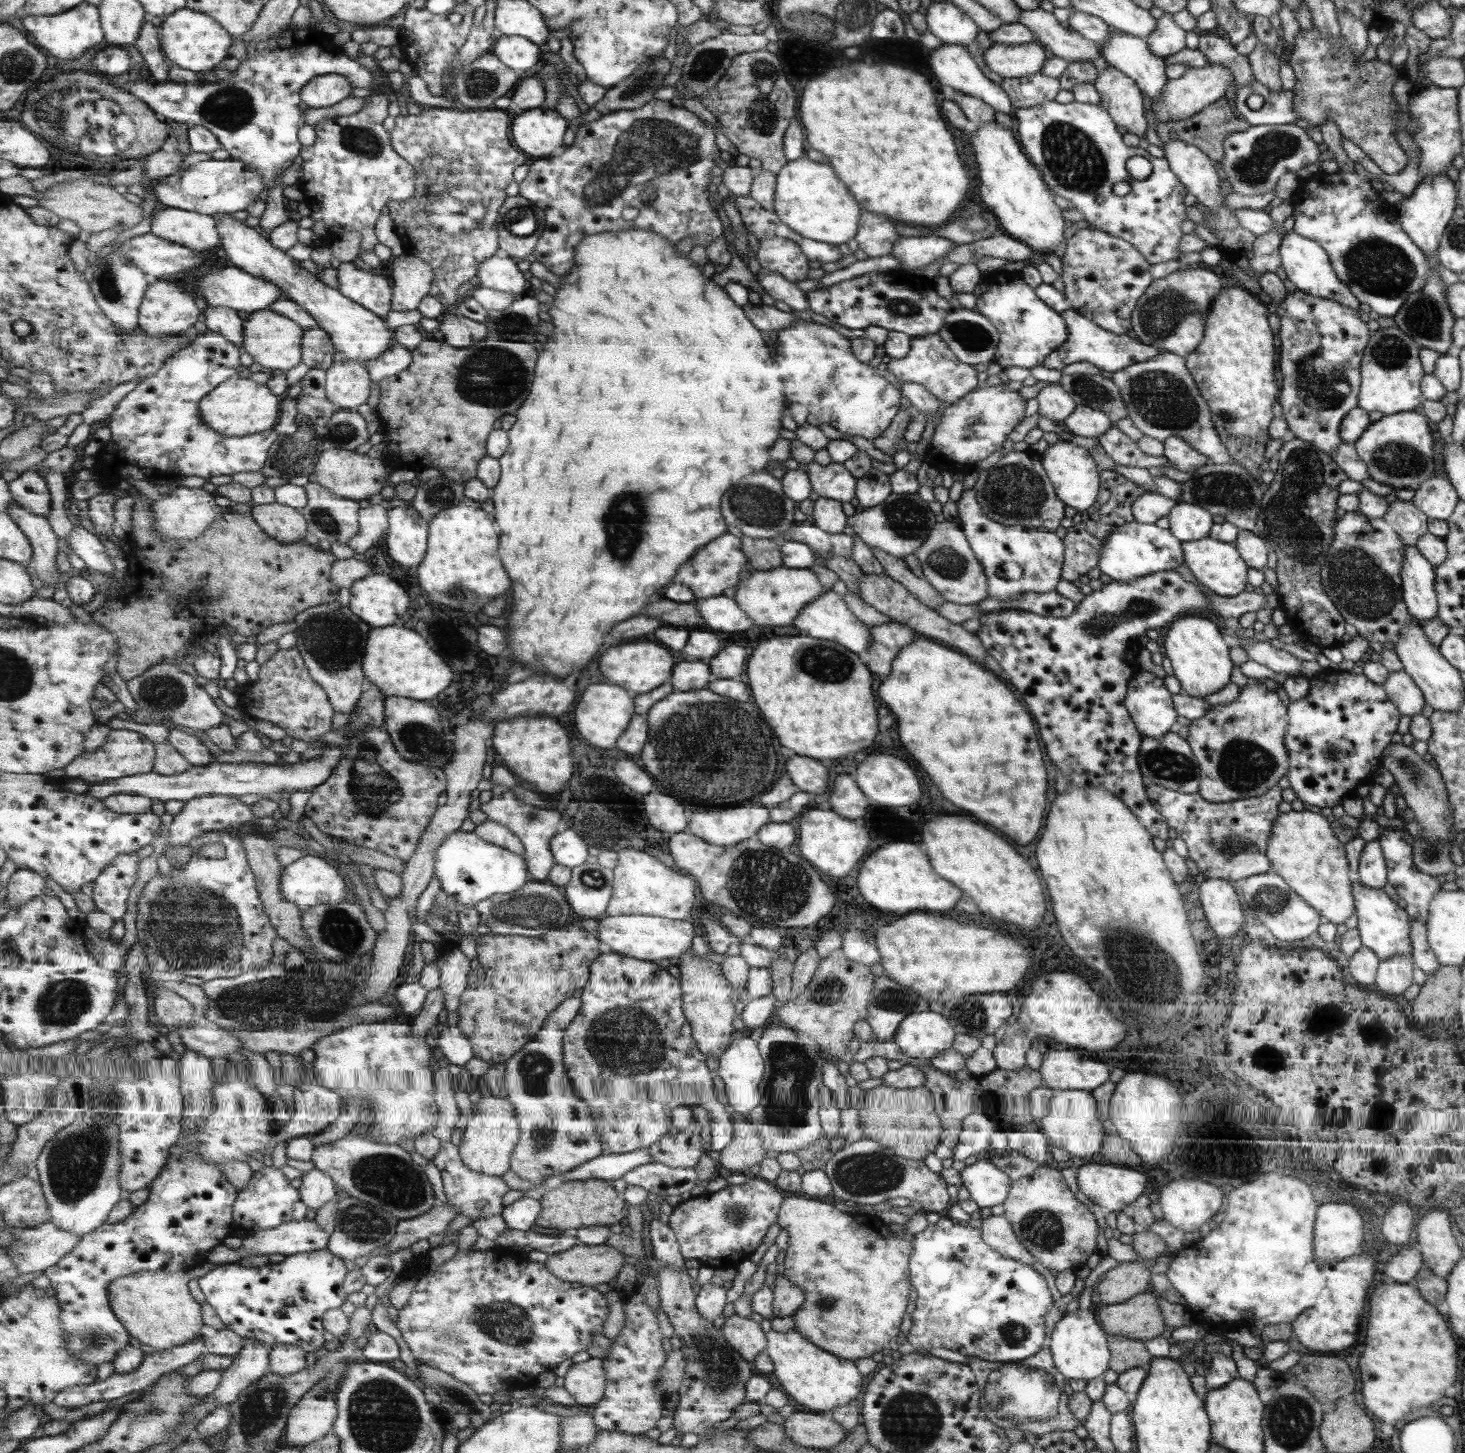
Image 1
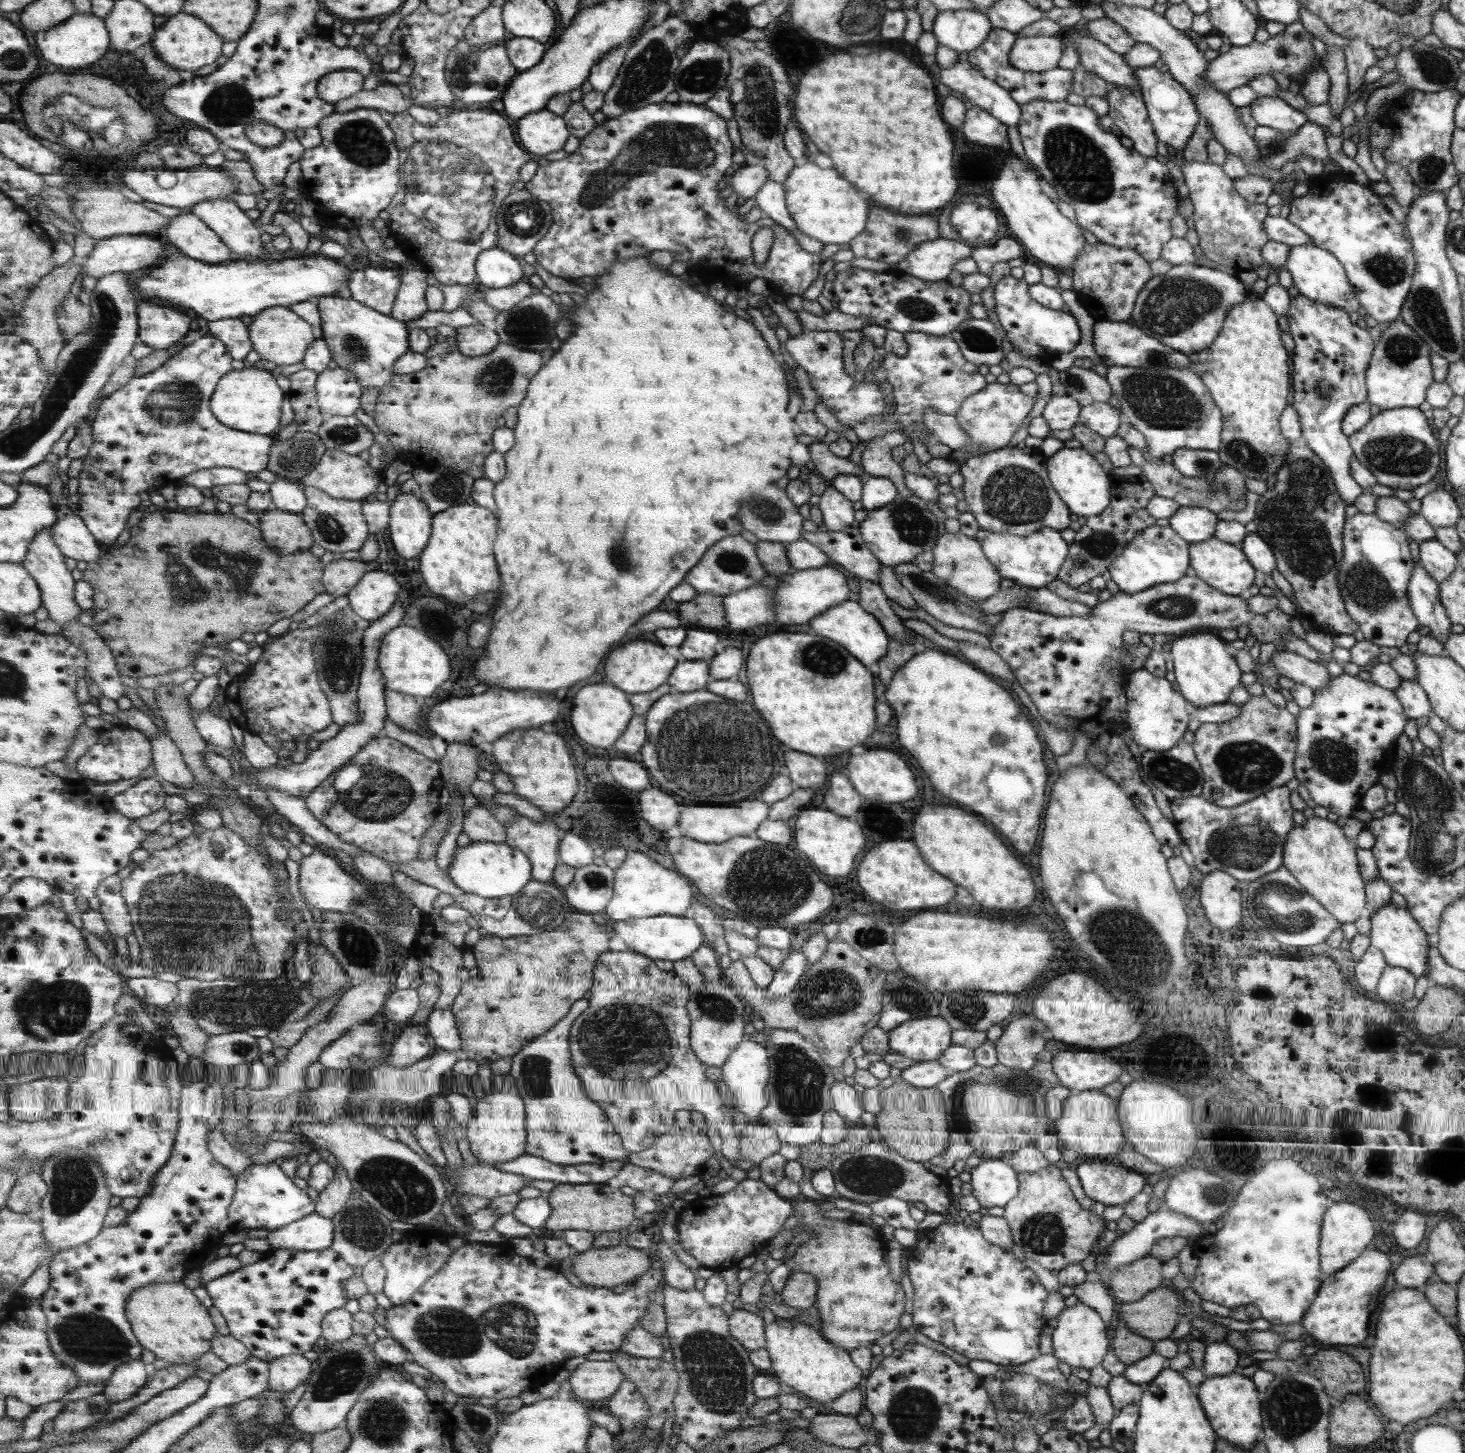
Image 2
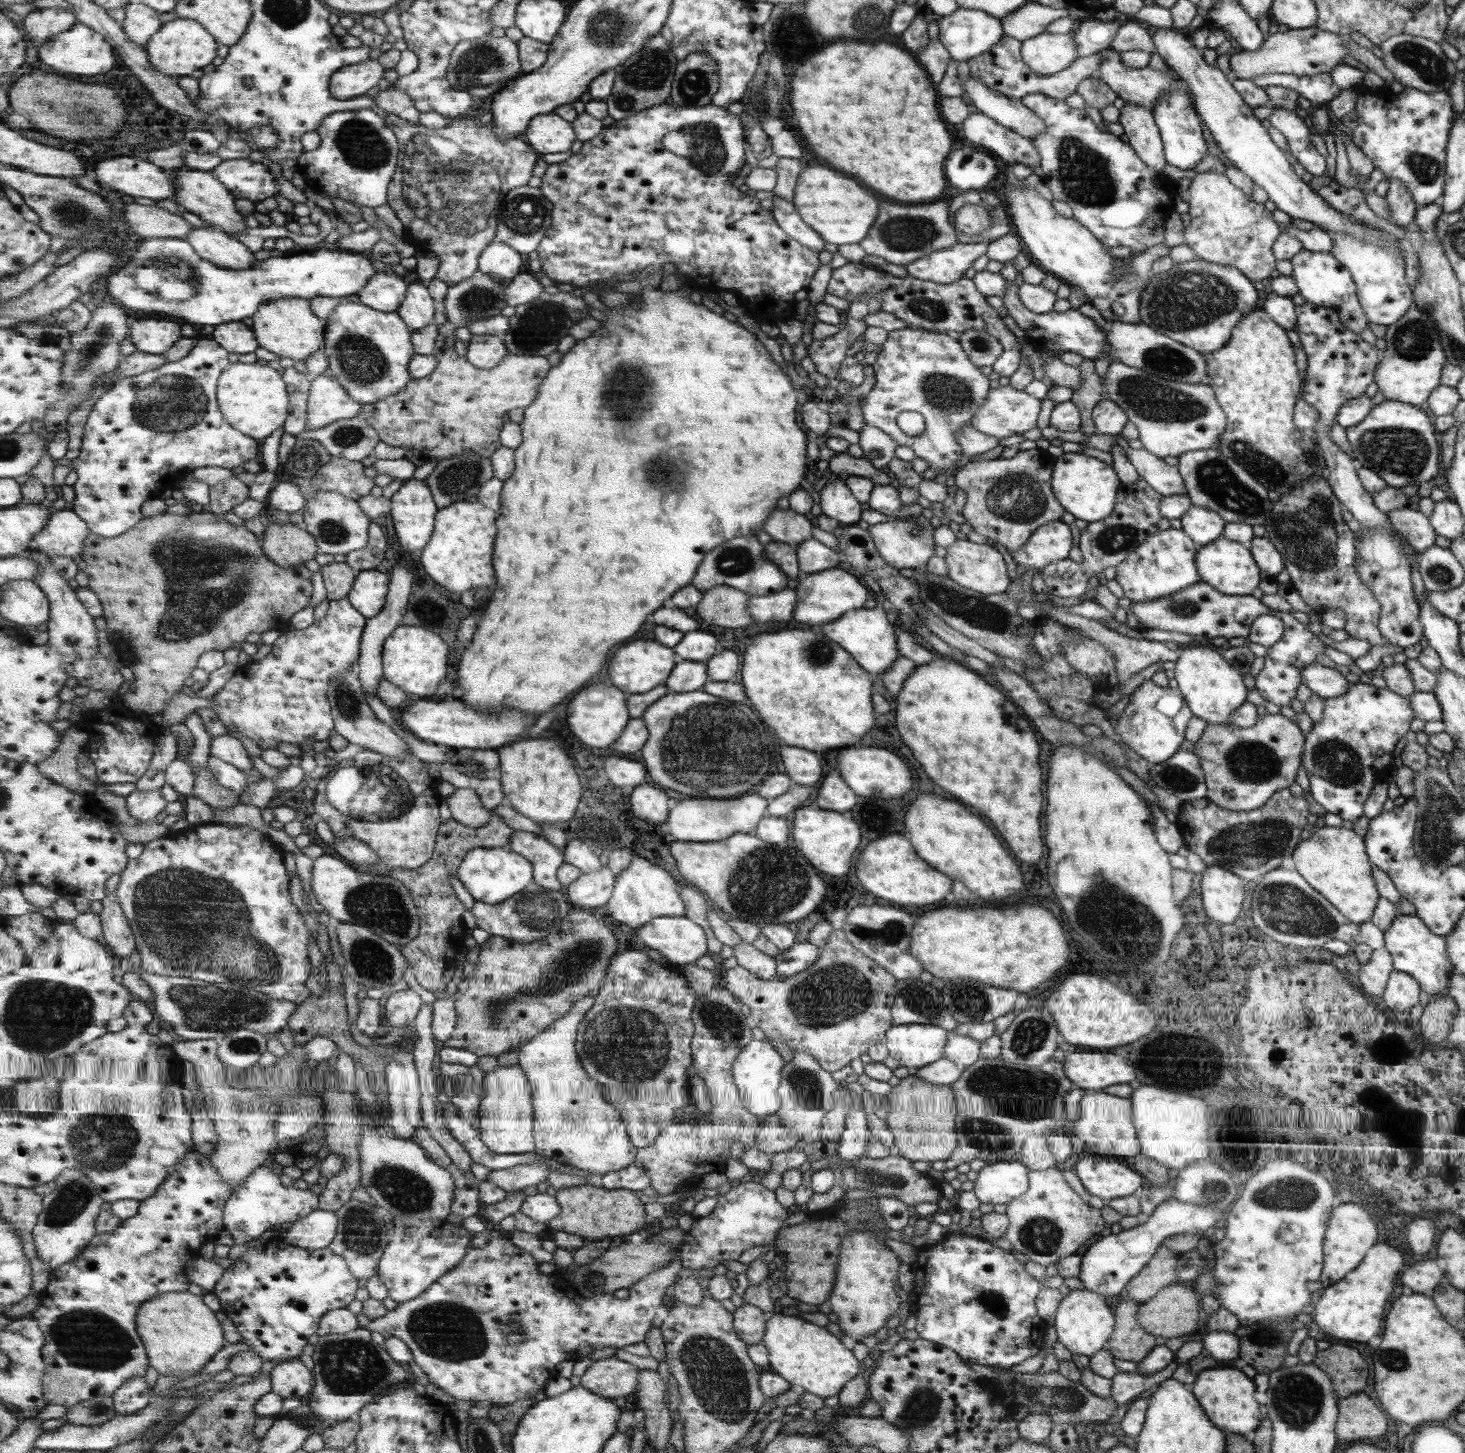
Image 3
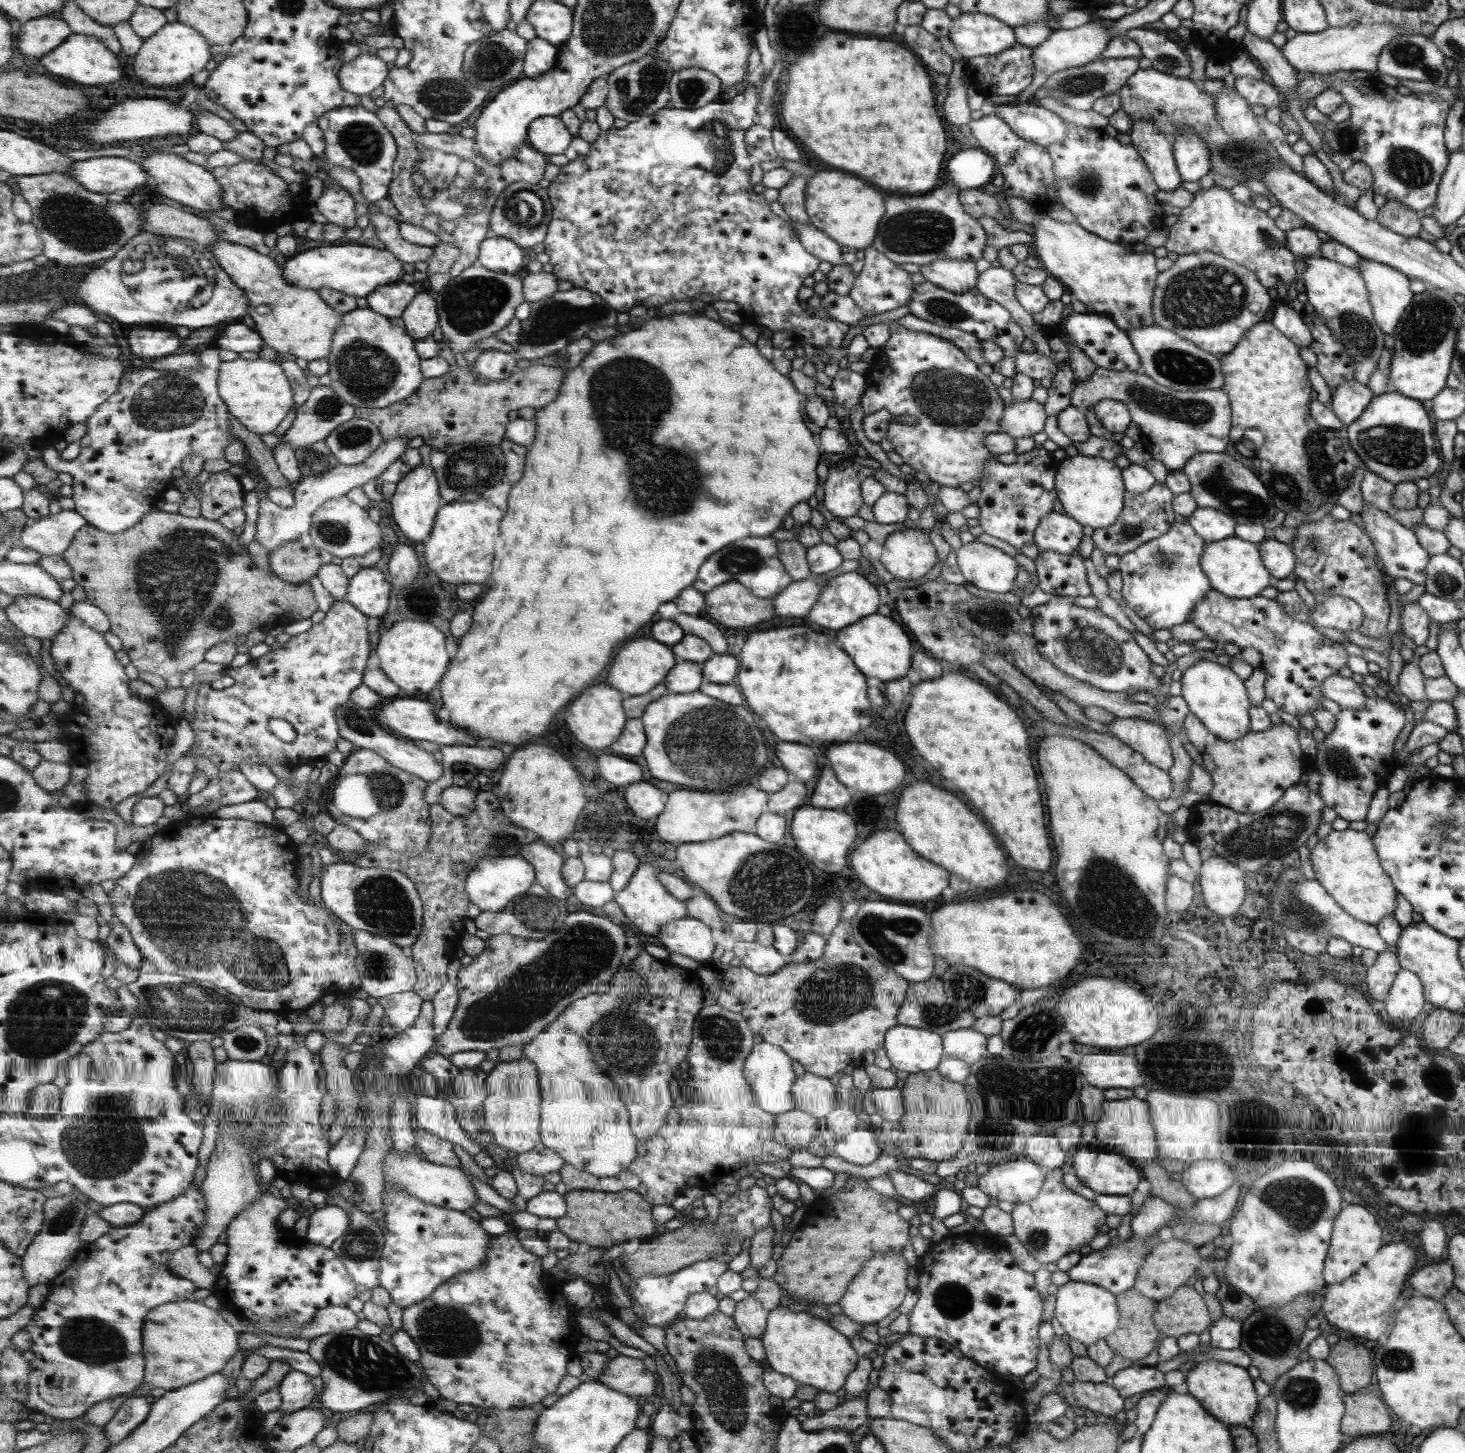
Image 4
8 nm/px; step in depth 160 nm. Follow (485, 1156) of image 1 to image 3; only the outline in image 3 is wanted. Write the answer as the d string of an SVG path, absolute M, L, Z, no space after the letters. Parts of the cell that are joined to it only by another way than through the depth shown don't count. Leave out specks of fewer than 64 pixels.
M519 1066L497 1067L483 1078L486 1095L480 1104L480 1137L497 1154L525 1156L535 1152L535 1106L527 1073Z

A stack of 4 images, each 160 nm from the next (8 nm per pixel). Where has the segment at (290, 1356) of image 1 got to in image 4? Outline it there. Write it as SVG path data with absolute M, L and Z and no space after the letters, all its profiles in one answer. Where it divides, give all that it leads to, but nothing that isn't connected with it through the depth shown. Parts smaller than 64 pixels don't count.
M291 1369L280 1384L283 1404L279 1410L285 1415L293 1414L296 1410L306 1409L315 1400L315 1386L306 1372Z

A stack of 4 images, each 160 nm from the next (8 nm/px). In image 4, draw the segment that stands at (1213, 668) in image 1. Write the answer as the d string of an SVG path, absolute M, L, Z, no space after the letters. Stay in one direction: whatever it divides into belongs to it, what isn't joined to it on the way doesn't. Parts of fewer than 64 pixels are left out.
M1201 659L1195 661L1182 672L1180 695L1186 701L1191 714L1217 739L1232 741L1240 739L1249 731L1250 702L1243 682L1239 680L1228 665Z

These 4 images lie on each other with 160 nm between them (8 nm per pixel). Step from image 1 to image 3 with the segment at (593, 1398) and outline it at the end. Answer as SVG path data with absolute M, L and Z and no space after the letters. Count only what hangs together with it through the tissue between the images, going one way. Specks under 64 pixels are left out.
M615 1356L593 1361L580 1377L580 1384L587 1390L615 1399L635 1394L639 1369Z

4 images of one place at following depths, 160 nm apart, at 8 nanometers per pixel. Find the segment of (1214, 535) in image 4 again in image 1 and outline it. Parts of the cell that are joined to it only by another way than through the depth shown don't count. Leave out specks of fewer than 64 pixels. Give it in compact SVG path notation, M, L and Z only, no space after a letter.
M1176 503L1166 514L1168 531L1179 542L1201 540L1210 534L1211 513L1199 505L1189 503Z

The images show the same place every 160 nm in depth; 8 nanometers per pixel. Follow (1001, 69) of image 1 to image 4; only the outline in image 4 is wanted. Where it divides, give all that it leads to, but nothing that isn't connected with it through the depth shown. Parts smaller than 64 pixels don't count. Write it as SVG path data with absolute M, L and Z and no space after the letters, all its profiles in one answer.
M1096 19L1089 20L1085 24L1077 26L1077 28L1072 28L1071 30L1053 27L1048 38L1031 49L1034 59L1032 82L1017 95L1017 100L1014 103L1026 103L1029 96L1032 96L1041 87L1041 84L1045 83L1045 80L1049 76L1059 71L1066 71L1069 68L1082 67L1085 64L1099 59L1099 53L1106 47L1107 41L1110 40L1108 30L1104 30L1104 27Z

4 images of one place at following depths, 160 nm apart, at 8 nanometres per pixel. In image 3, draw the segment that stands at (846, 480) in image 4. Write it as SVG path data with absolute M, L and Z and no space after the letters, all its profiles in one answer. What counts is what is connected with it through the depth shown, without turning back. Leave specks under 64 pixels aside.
M836 478L831 483L827 482L819 493L818 504L825 516L836 520L839 525L855 525L859 520L860 502L843 481Z

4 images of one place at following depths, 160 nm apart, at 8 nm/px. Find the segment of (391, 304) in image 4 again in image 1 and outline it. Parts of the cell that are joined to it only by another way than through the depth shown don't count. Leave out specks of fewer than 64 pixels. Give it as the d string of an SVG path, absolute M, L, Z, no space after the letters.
M343 263L338 269L338 288L351 300L371 309L383 319L391 310L394 295L393 282L385 274L375 270L366 272L350 263Z

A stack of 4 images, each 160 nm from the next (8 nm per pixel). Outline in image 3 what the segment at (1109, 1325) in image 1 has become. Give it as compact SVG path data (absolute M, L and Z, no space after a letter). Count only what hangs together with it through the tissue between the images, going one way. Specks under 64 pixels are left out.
M1167 1285L1149 1300L1138 1303L1139 1326L1154 1337L1190 1336L1191 1330L1197 1326L1200 1309L1195 1295L1183 1286Z

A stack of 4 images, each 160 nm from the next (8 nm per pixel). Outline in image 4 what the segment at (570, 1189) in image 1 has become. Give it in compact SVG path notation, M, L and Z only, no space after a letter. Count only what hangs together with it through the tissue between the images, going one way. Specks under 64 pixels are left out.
M572 1190L564 1197L569 1210L563 1218L557 1219L557 1230L563 1231L573 1241L585 1242L591 1247L611 1247L614 1244L627 1242L631 1238L642 1241L651 1239L656 1231L654 1205L647 1197L635 1191L618 1193L597 1192L597 1190Z

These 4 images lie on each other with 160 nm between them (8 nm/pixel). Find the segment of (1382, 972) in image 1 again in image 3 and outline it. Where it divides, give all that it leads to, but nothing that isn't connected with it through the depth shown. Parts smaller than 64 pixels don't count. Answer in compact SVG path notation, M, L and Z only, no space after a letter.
M1391 969L1381 1000L1387 1008L1393 1010L1409 1010L1417 1004L1419 996L1419 985L1408 974Z

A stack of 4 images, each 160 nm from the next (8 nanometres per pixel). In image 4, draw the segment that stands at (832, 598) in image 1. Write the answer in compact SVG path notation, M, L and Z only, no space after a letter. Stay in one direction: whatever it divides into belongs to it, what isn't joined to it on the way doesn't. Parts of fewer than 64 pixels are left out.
M871 614L857 620L848 627L834 631L835 638L842 644L843 650L855 662L857 668L867 672L867 678L879 678L883 682L899 680L909 670L911 652L909 652L909 638L905 636L903 628L893 622L893 617Z

